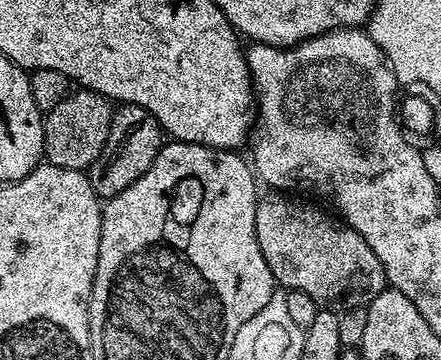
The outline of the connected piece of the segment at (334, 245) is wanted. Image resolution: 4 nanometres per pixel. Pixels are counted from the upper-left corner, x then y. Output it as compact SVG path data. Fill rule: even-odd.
M271 192L268 198L260 197L255 203L255 235L269 268L272 279L299 294L308 294L315 302L321 302L327 308L359 308L376 298L379 293L388 289L387 273L377 260L373 248L365 244L365 240L357 231L346 224L335 226L334 217L326 218L319 210L311 206L302 206L299 202L290 202L290 197L279 192Z

